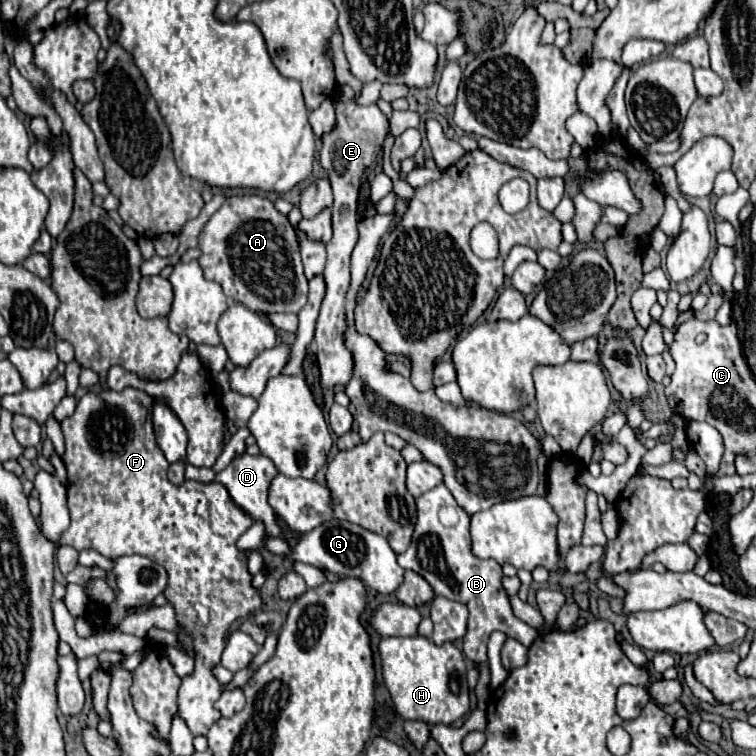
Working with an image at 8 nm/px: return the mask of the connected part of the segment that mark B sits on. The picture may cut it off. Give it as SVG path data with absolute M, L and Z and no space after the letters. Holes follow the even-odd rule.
M444 484L428 490L418 500L418 522L412 536L410 548L398 556L398 564L406 570L418 572L422 578L430 582L436 594L446 596L450 600L462 602L470 610L468 632L464 636L464 654L476 662L486 662L486 644L488 636L494 630L502 630L508 636L520 640L524 646L530 646L538 632L526 622L518 620L510 608L508 594L502 588L502 566L496 560L480 560L472 554L472 538L470 538L470 516L456 504L452 494ZM440 508L456 508L458 522L454 526L444 526L440 522Z

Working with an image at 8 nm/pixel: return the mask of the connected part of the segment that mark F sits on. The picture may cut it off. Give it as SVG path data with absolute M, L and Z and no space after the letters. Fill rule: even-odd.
M126 388L122 392L88 392L84 398L80 398L76 412L62 422L62 432L66 438L66 454L62 456L62 460L68 470L70 526L62 534L60 544L72 546L78 552L84 548L92 548L106 558L130 556L136 552L140 556L152 558L166 568L170 580L164 596L174 606L178 626L190 632L194 638L196 664L194 672L188 678L182 678L178 692L178 710L194 736L208 734L210 726L220 718L214 702L220 698L222 690L220 682L212 674L212 668L220 662L226 632L234 620L248 616L262 606L260 592L252 586L252 574L248 572L246 558L242 550L236 548L236 540L252 526L252 520L238 510L228 490L218 482L202 484L184 480L184 484L176 486L168 480L168 460L158 448L152 430L152 398L142 390ZM196 604L208 608L206 626L202 626L200 616L194 612Z

